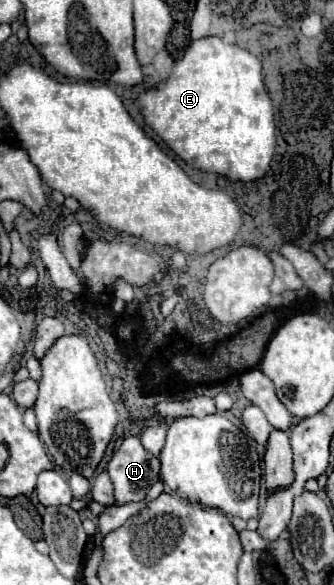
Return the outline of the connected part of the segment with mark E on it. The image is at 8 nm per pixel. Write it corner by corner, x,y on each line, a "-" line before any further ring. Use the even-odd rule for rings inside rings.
216,36
194,40
186,54
174,64
170,78
158,84
156,90
140,94
136,104
140,106
146,124
192,168
216,172
230,180
252,182
262,178
272,162
276,148
276,122
274,104
264,88
262,62
258,56
236,44
226,44

